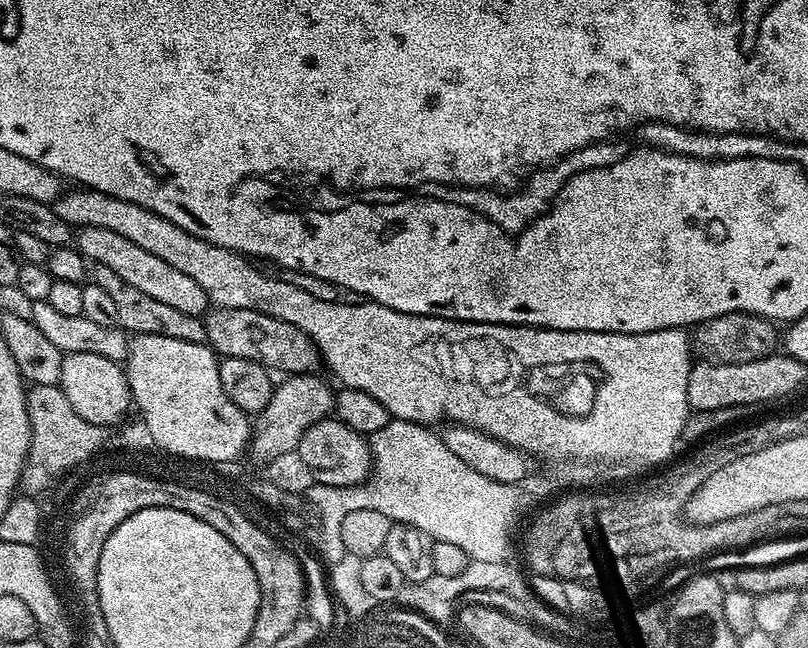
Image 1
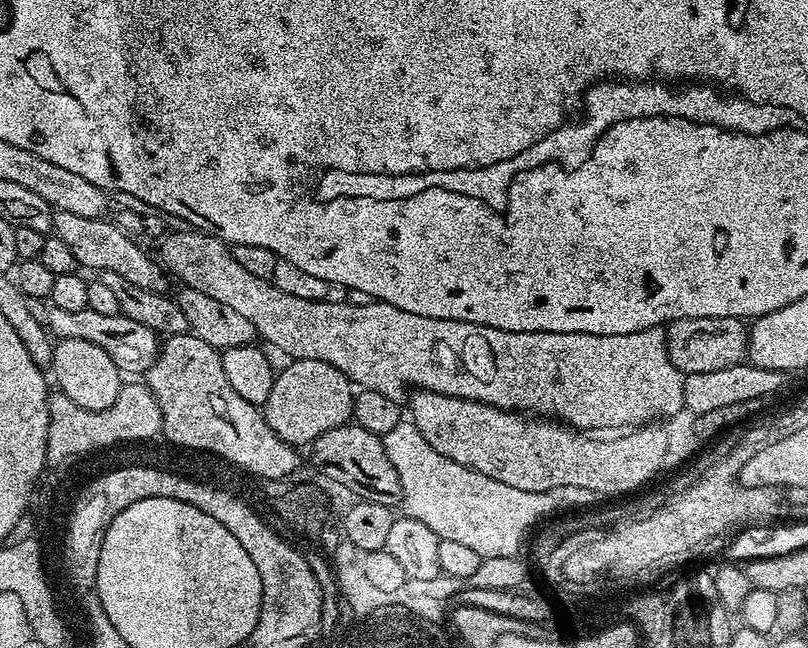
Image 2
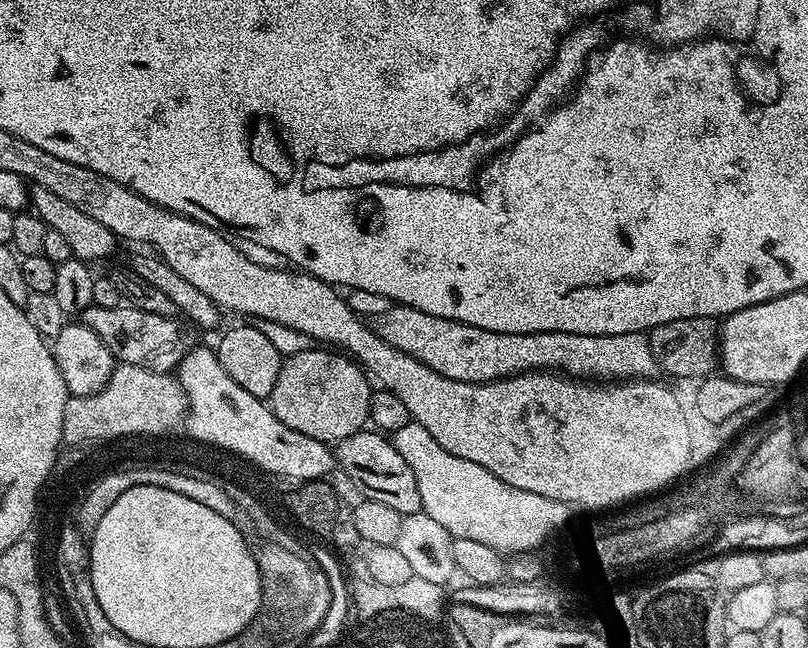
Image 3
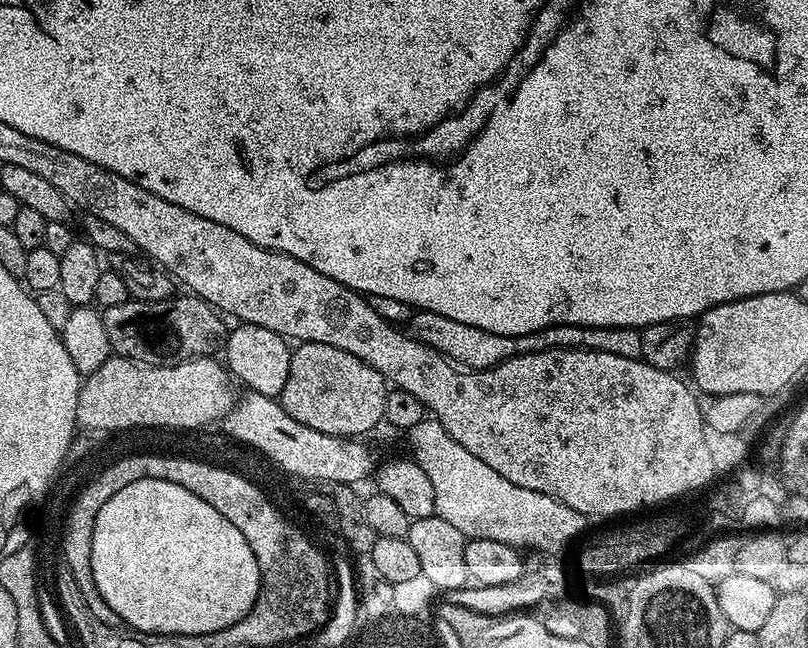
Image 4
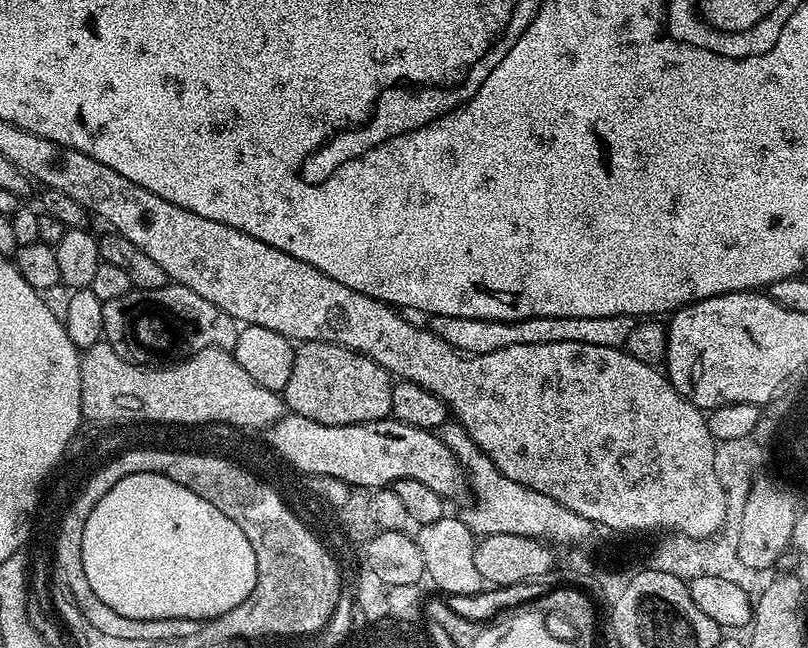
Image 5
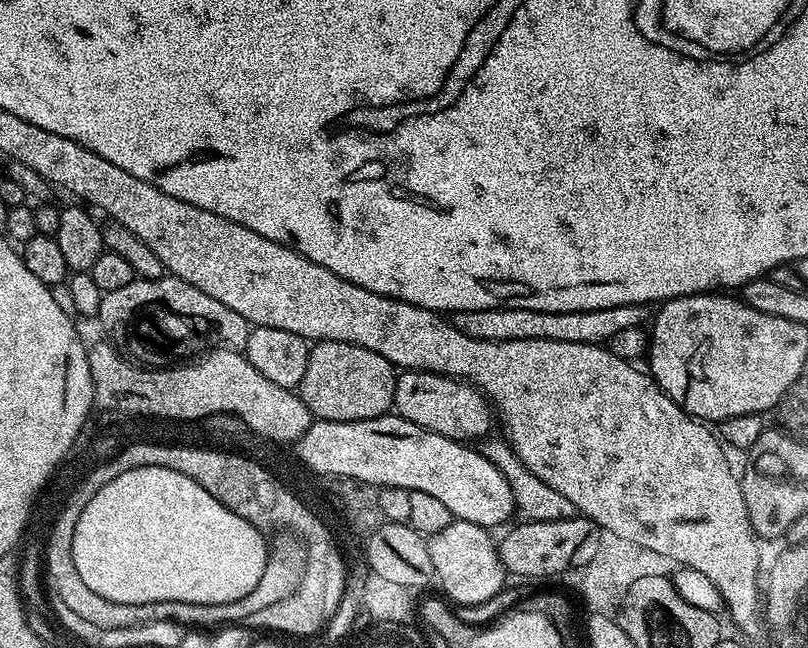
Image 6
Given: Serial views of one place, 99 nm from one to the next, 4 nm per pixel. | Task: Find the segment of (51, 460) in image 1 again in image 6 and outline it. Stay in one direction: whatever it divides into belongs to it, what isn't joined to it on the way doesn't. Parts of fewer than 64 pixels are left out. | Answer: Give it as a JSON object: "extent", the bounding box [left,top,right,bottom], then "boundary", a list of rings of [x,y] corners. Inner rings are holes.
{"extent":[92,342,314,437],"boundary":[[[96,342],[92,346],[95,352],[92,352],[92,371],[93,376],[96,379],[96,392],[99,392],[99,400],[103,401],[104,405],[118,406],[119,408],[131,408],[131,409],[143,409],[144,412],[160,412],[167,413],[172,416],[199,416],[200,413],[211,413],[217,411],[217,409],[229,409],[232,408],[233,412],[239,412],[242,416],[247,417],[248,423],[258,427],[260,432],[268,433],[268,435],[277,435],[278,437],[296,436],[300,431],[307,430],[309,426],[314,423],[314,417],[312,411],[306,407],[302,402],[302,398],[291,388],[283,388],[282,386],[274,386],[274,382],[270,382],[270,378],[265,378],[264,375],[258,374],[258,370],[254,370],[254,366],[250,366],[248,357],[241,354],[236,350],[213,350],[203,358],[197,359],[195,362],[184,362],[179,366],[164,366],[158,371],[152,372],[152,370],[145,370],[145,372],[133,372],[132,368],[128,368],[128,365],[121,363],[121,360],[117,360],[116,356],[113,356],[112,352],[109,352],[111,343],[108,342]]]}

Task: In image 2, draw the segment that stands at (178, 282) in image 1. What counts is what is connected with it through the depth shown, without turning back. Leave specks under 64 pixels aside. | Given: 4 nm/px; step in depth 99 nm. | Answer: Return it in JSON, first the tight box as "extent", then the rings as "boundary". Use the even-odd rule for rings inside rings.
{"extent":[52,211,169,293],"boundary":[[[53,211],[52,232],[73,252],[77,265],[93,272],[111,270],[121,275],[126,282],[154,292],[165,293],[169,277],[160,262],[140,248],[133,237],[126,235],[116,223],[108,218],[81,218],[78,214]],[[168,279],[168,280],[167,280]]]}

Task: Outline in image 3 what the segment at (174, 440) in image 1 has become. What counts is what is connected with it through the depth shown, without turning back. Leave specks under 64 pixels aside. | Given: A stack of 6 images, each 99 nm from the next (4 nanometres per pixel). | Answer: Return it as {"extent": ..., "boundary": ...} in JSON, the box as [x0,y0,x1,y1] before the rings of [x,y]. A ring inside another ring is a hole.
{"extent":[178,346,333,476],"boundary":[[[193,346],[189,348],[188,353],[180,359],[178,379],[180,387],[187,389],[192,399],[194,407],[191,415],[191,429],[196,436],[227,445],[232,450],[247,453],[266,468],[276,469],[276,472],[291,473],[292,476],[314,476],[328,468],[329,457],[333,453],[329,445],[318,442],[314,438],[306,438],[306,434],[298,434],[298,430],[290,430],[290,426],[278,422],[278,418],[274,418],[272,409],[265,401],[242,390],[242,386],[238,386],[238,382],[234,382],[234,378],[230,378],[230,374],[226,374],[226,370],[222,370],[216,353],[211,347]]]}

